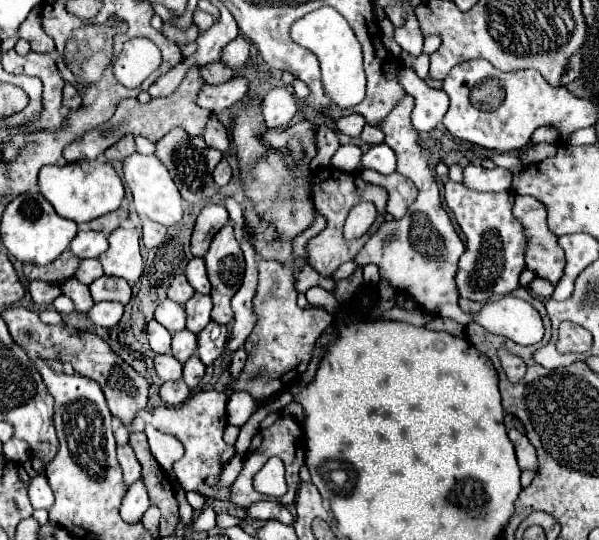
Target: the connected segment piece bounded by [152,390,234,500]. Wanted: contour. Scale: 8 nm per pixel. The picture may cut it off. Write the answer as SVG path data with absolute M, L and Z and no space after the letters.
M208 390L208 392L194 394L192 398L188 398L184 404L176 408L160 406L152 410L152 426L160 432L176 436L186 448L186 454L178 462L174 462L174 474L186 492L196 490L208 498L228 500L228 490L216 488L222 468L234 456L234 446L228 446L222 440L222 432L226 426L226 400L228 396L224 392Z

